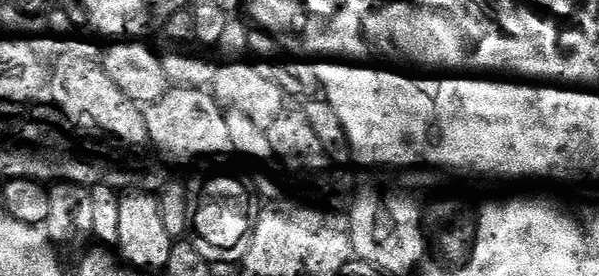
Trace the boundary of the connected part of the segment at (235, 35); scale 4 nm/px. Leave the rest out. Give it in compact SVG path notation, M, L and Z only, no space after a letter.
M232 17L221 41L217 44L218 50L223 50L224 57L231 60L224 67L222 64L216 70L213 94L224 108L245 113L245 117L249 117L249 121L266 129L273 125L273 121L277 121L279 115L284 114L285 96L281 89L277 89L277 85L265 81L265 77L261 77L261 73L257 73L254 62L248 61L246 58L244 58L245 60L239 59L242 55L248 54L248 34L249 27L246 27L238 17Z

